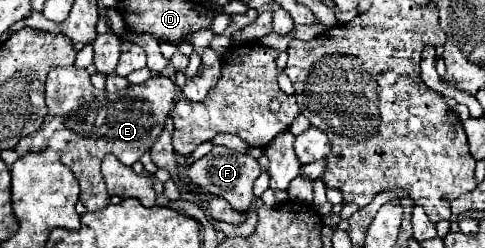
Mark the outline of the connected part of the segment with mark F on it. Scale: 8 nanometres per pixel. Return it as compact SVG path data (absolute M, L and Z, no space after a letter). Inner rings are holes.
M221 149L221 151L211 151L205 157L201 157L199 161L195 161L193 165L189 165L185 169L185 175L189 177L189 181L195 187L203 189L205 193L223 195L223 199L227 199L233 209L247 211L251 201L253 201L253 183L261 175L261 169L253 157L247 157L243 153L237 153L237 151Z

